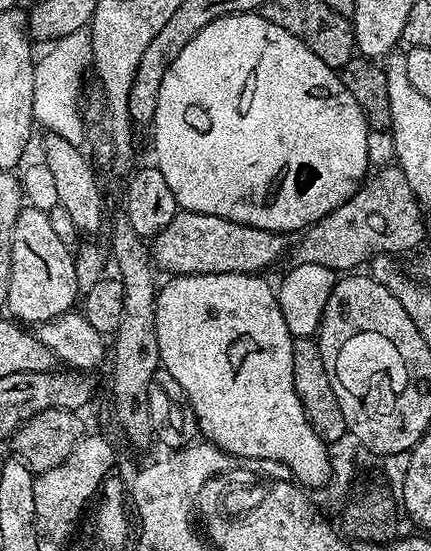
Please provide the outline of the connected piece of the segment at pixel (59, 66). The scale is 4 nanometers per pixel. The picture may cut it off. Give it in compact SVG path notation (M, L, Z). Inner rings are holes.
M87 28L74 31L61 37L51 46L44 58L34 65L34 103L32 119L51 136L61 137L73 143L80 143L84 137L86 122L82 116L82 97L80 101L80 76L84 68L89 68L92 60L92 39Z

